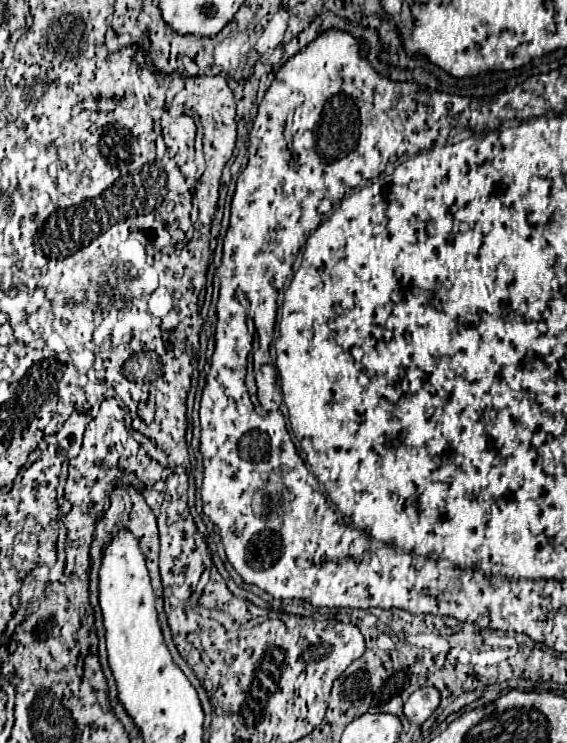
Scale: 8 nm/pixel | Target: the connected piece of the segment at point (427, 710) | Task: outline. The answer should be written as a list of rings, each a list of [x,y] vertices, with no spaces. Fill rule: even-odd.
[[[434,686],[418,688],[404,704],[404,714],[412,724],[426,722],[440,704],[440,692]]]

